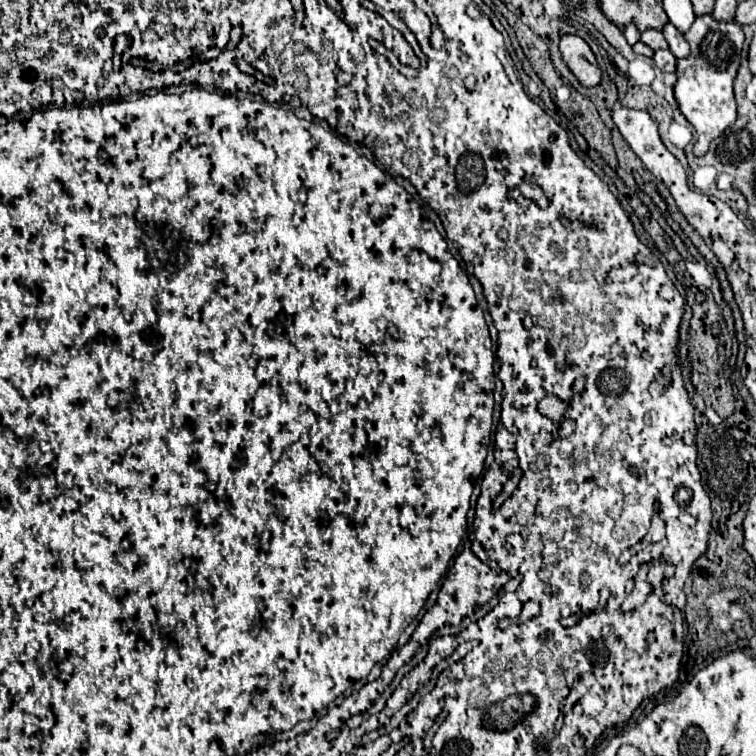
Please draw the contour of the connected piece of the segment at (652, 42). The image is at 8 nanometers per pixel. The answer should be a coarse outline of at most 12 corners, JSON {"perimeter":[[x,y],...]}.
{"perimeter":[[642,32],[640,42],[652,50],[668,48],[662,32]]}

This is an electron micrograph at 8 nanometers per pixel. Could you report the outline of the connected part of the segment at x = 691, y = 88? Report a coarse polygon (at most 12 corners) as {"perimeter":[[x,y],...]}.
{"perimeter":[[696,16],[674,98],[694,154],[736,120],[740,24]]}

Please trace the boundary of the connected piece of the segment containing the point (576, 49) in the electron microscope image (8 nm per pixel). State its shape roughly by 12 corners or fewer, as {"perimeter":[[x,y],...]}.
{"perimeter":[[574,34],[560,40],[560,54],[582,86],[600,82],[590,46]]}

